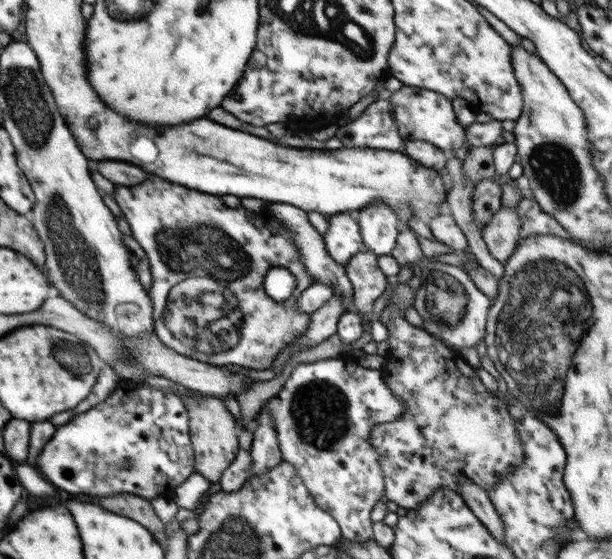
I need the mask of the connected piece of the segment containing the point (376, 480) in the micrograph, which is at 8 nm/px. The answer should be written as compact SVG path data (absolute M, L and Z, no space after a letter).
M340 357L297 364L277 396L266 401L283 459L296 468L316 505L338 522L346 540L361 542L373 537L370 513L385 494L385 485L379 455L369 440L371 429L377 423L398 420L404 414L404 406L387 386L382 370L366 368L357 362L345 364Z

